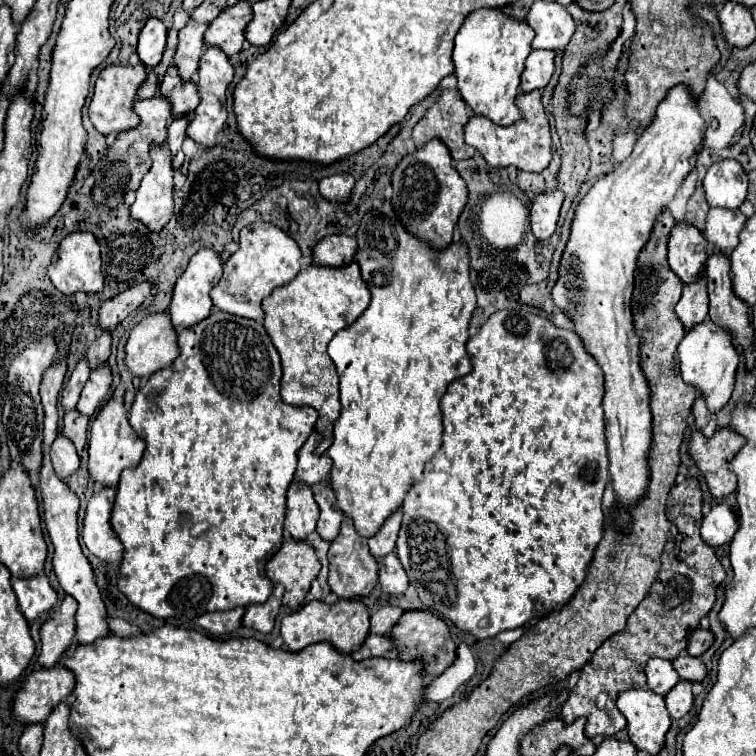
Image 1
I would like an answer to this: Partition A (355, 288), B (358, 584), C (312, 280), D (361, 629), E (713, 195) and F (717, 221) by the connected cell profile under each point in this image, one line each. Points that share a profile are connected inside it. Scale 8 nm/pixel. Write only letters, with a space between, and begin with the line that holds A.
A C
B
D
E
F

